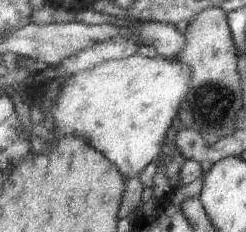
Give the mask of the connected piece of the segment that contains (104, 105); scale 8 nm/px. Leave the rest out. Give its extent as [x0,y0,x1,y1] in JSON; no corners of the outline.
[45,55,193,179]

